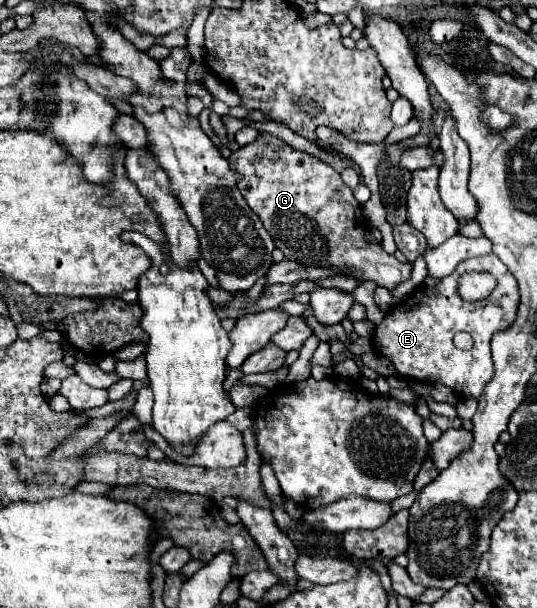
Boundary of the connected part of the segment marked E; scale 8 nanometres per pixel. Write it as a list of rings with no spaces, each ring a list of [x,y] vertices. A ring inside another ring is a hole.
[[[496,254],[470,258],[460,262],[460,266],[456,266],[450,276],[442,278],[436,288],[420,286],[410,298],[390,310],[384,316],[382,324],[376,328],[372,342],[374,348],[394,364],[398,374],[426,384],[444,384],[462,396],[478,398],[482,388],[494,374],[494,364],[490,358],[490,338],[492,334],[506,330],[514,322],[518,314],[518,302],[520,294],[516,278],[508,272],[508,268]],[[474,270],[494,274],[498,286],[486,300],[464,302],[456,290],[458,278],[464,272]],[[456,332],[468,332],[474,338],[474,348],[468,352],[454,348],[452,336]]]

